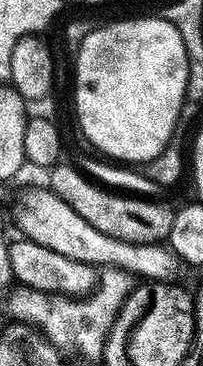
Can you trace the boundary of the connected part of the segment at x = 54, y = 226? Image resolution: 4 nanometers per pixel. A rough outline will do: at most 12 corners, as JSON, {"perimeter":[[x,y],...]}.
{"perimeter":[[54,191],[29,192],[19,233],[71,260],[176,284],[167,245],[130,244],[86,224]]}

